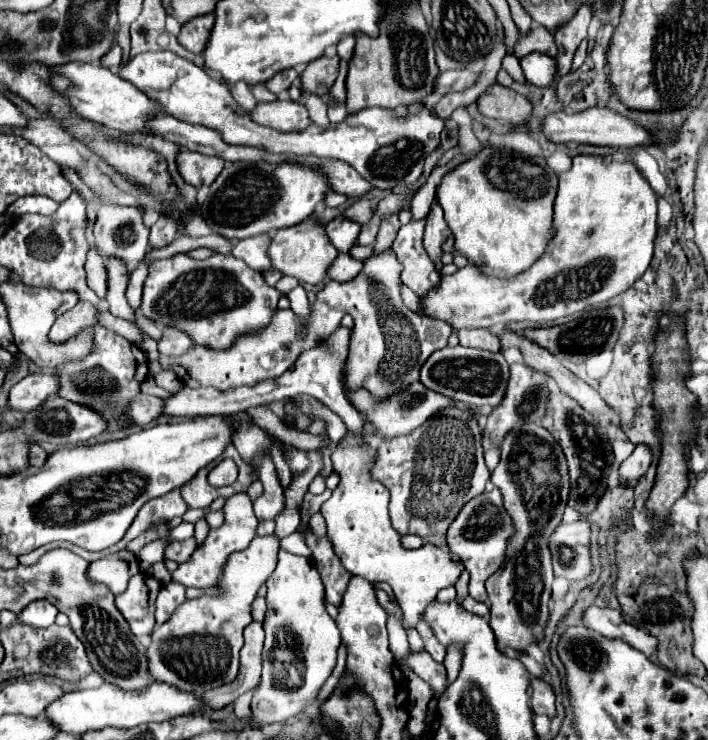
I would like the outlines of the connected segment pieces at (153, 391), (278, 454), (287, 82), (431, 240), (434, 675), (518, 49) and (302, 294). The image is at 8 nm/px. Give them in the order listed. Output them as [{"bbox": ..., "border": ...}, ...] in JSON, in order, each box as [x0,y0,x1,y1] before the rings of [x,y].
[{"bbox":[141,377,171,399],"border":[[[153,377],[146,379],[141,384],[141,392],[144,394],[157,396],[157,397],[160,397],[163,399],[167,398],[171,394],[170,392],[166,391],[165,389],[157,386]]]},{"bbox":[271,439,292,489],"border":[[[276,439],[274,441],[274,444],[272,445],[271,458],[275,465],[276,472],[279,476],[280,484],[284,489],[286,489],[292,481],[292,473],[282,456],[282,444],[278,442],[281,441]]]},{"bbox":[266,68,299,94],"border":[[[295,68],[280,71],[280,76],[274,76],[274,78],[266,84],[266,88],[268,88],[270,92],[278,94],[278,92],[282,92],[282,90],[288,90],[298,77],[299,73]]]},{"bbox":[424,198,450,268],"border":[[[434,198],[434,204],[430,206],[430,212],[426,216],[426,228],[424,228],[424,246],[426,246],[426,252],[430,254],[430,258],[434,260],[436,268],[442,268],[442,262],[440,262],[440,254],[442,254],[442,242],[448,238],[450,234],[450,228],[444,220],[444,214],[442,214],[442,208],[440,204],[436,202]]]},{"bbox":[402,650,446,694],"border":[[[426,650],[410,652],[406,658],[402,658],[402,664],[408,666],[424,682],[428,682],[436,694],[442,694],[446,690],[446,670],[440,662],[434,662]]]},{"bbox":[514,26,556,58],"border":[[[536,26],[528,34],[520,36],[520,40],[514,44],[514,54],[518,58],[526,56],[530,52],[542,52],[548,56],[556,56],[556,50],[546,50],[546,48],[556,48],[554,36],[548,30],[544,30],[542,26]]]},{"bbox":[288,286,310,320],"border":[[[296,286],[292,292],[288,292],[288,300],[290,300],[290,308],[292,308],[302,320],[308,320],[308,316],[310,316],[310,304],[308,304],[306,290],[302,290],[302,286]]]}]

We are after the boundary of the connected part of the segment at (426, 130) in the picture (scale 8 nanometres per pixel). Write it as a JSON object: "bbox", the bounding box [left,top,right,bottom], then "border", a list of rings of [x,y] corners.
{"bbox":[120,52,446,190],"border":[[[144,52],[124,64],[120,76],[140,88],[140,92],[148,92],[148,96],[160,100],[160,104],[164,104],[164,112],[170,116],[216,130],[228,144],[252,146],[270,154],[342,160],[356,168],[356,172],[360,172],[378,190],[412,186],[422,174],[426,156],[438,146],[440,132],[446,122],[424,104],[412,104],[398,106],[396,110],[366,108],[356,114],[348,114],[344,122],[330,124],[328,128],[312,124],[302,132],[280,132],[256,124],[250,118],[250,112],[236,104],[224,82],[208,76],[206,70],[172,52]]]}

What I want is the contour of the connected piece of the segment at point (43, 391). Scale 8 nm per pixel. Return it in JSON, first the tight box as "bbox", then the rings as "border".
{"bbox":[8,374,58,412],"border":[[[28,374],[16,386],[12,386],[8,404],[18,412],[30,412],[32,408],[38,408],[46,400],[46,396],[56,392],[58,392],[58,384],[54,376]]]}

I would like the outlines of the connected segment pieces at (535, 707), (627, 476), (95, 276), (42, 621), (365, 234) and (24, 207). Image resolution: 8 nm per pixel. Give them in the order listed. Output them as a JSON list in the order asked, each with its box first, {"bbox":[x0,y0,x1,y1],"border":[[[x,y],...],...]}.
[{"bbox":[530,678,554,716],"border":[[[532,678],[530,680],[530,688],[532,688],[532,694],[530,694],[530,708],[532,712],[536,714],[544,714],[544,716],[554,716],[554,690],[552,686],[546,682],[546,680],[540,680],[540,678]]]},{"bbox":[620,444,652,486],"border":[[[638,444],[634,452],[620,464],[620,482],[628,486],[630,482],[638,480],[648,470],[650,464],[652,464],[652,448],[648,444]]]},{"bbox":[86,248,108,298],"border":[[[96,248],[90,250],[88,260],[86,260],[86,280],[88,280],[88,286],[100,298],[106,296],[106,290],[108,290],[108,284],[106,284],[106,266],[104,266],[104,258],[96,256]]]},{"bbox":[20,600,58,628],"border":[[[34,600],[20,612],[20,622],[36,628],[46,628],[54,624],[56,614],[58,614],[58,608],[48,600]]]},{"bbox":[358,220,380,246],"border":[[[370,220],[368,224],[364,224],[364,226],[362,226],[362,232],[360,232],[360,236],[358,236],[358,246],[374,244],[376,234],[378,234],[378,228],[380,228],[380,222],[374,222],[374,220]]]},{"bbox":[8,196,58,216],"border":[[[26,196],[26,198],[20,198],[16,200],[10,208],[8,208],[8,216],[22,216],[26,212],[36,212],[36,214],[52,214],[56,212],[58,208],[58,202],[52,202],[50,198],[46,196]]]}]

